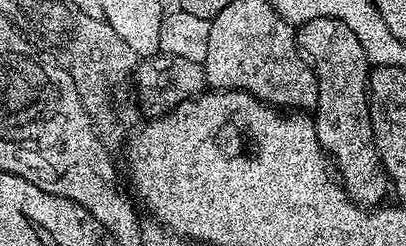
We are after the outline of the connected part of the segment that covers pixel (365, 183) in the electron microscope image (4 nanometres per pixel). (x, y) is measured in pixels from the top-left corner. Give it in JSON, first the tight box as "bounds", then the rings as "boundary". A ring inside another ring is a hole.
{"bounds":[295,17,389,207],"boundary":[[[318,17],[299,25],[295,43],[304,59],[314,67],[319,82],[319,96],[313,112],[317,141],[321,141],[347,196],[361,207],[380,206],[386,200],[383,198],[389,195],[389,180],[377,153],[369,117],[367,80],[371,78],[372,68],[365,49],[361,49],[356,34],[333,17]]]}

